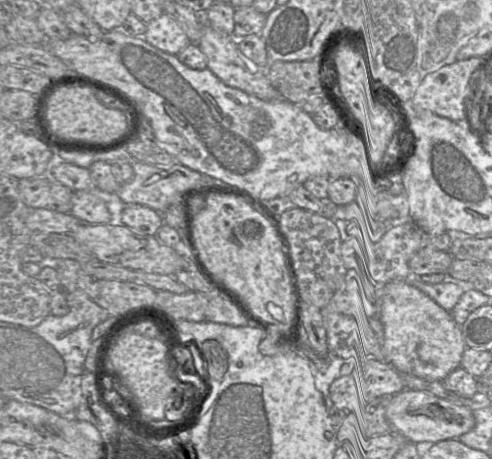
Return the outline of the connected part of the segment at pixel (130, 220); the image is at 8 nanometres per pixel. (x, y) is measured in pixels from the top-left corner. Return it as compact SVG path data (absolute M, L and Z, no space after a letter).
M138 204L126 205L119 213L119 222L139 235L155 236L164 224L163 216Z

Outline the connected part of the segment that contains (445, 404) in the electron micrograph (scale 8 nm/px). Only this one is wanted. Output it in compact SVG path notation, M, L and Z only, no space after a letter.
M403 390L395 394L388 405L387 418L394 433L414 443L457 439L475 426L472 409L421 390Z

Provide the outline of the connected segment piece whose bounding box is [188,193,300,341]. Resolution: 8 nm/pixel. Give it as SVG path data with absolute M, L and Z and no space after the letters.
M218 193L205 197L193 196L188 202L188 211L191 240L209 272L234 291L255 316L277 325L294 341L300 328L296 276L292 271L284 238L272 217L250 200Z

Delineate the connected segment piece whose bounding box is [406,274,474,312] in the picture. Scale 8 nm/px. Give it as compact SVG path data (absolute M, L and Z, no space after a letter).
M411 274L406 279L413 279L411 280L411 284L414 287L434 300L447 312L452 311L465 292L474 288L471 282L452 280L436 284L427 284L417 280L419 277L421 276Z

